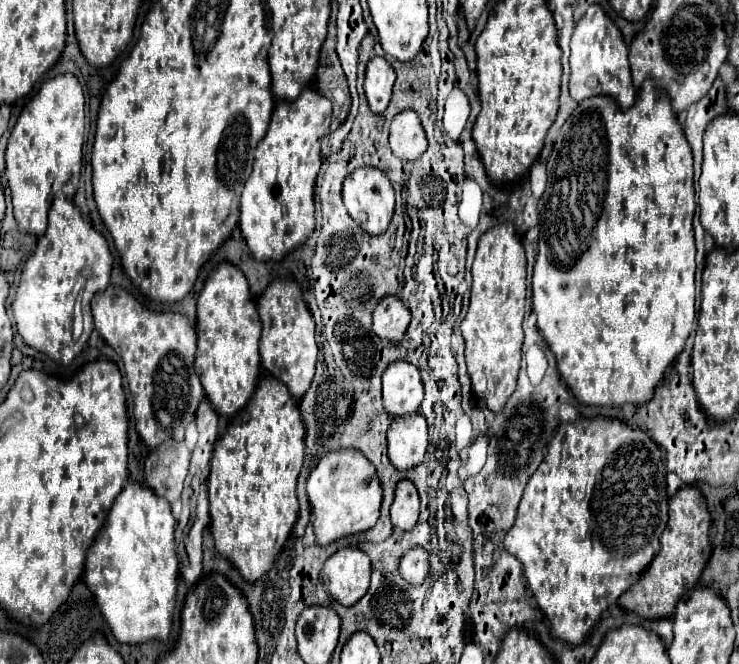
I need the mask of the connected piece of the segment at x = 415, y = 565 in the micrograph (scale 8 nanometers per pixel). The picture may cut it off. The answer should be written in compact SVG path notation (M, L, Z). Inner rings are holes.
M423 547L409 549L401 557L401 561L399 561L399 573L401 573L401 577L409 585L413 585L413 587L423 585L425 579L431 575L431 563L429 563L429 559L431 559L431 555Z

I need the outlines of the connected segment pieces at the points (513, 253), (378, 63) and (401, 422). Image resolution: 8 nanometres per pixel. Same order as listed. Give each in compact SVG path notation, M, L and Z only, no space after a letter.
M511 223L489 229L477 245L473 263L471 305L461 331L465 337L465 361L471 377L471 387L491 411L501 411L511 393L521 361L523 345L523 315L525 315L525 275L527 257L523 243Z
M373 57L367 65L365 75L365 95L369 109L373 113L379 115L387 109L393 83L395 83L395 71L391 69L391 65L381 57Z
M421 413L393 419L389 433L389 461L399 473L415 469L423 463L427 451L427 423Z

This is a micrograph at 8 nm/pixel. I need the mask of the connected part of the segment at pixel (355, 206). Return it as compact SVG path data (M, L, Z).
M363 167L353 171L343 185L343 203L355 223L369 235L383 235L393 219L393 209L395 209L395 195L389 179L385 177L383 171L373 169L373 167Z

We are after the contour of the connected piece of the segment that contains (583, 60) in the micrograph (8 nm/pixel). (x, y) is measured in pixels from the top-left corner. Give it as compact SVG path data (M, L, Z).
M593 3L587 9L587 13L577 21L573 37L571 37L569 61L571 61L569 93L577 103L595 95L615 97L621 109L629 109L635 103L637 91L631 81L631 71L629 71L629 61L627 61L627 43L623 41L617 25L611 19L607 19L599 3Z

